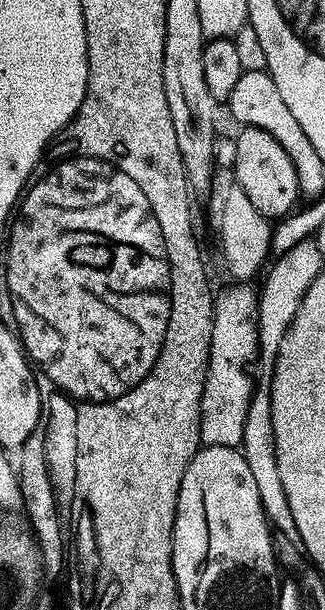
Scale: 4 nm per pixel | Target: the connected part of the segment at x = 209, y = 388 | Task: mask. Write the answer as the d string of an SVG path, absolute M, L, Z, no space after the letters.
M235 283L232 289L218 294L215 302L215 322L211 340L211 362L207 368L207 382L201 403L201 431L199 440L204 446L239 449L245 439L245 419L249 419L251 397L257 388L253 366L260 356L259 351L259 294L260 290L251 283Z

